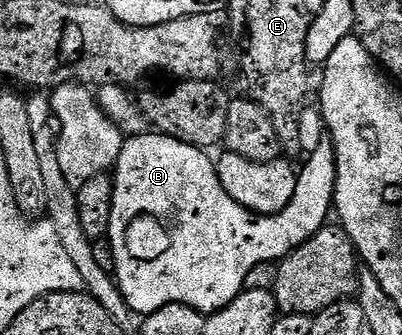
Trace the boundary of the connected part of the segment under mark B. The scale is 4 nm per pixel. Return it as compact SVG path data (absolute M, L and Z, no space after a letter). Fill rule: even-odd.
M154 130L147 131L140 136L131 136L122 145L118 163L112 169L114 197L112 198L112 218L108 239L114 251L113 275L116 277L118 289L122 291L122 296L126 300L127 306L130 307L131 313L149 314L160 310L166 304L183 304L203 314L219 312L221 308L232 303L247 287L246 279L253 274L254 268L260 267L261 264L272 263L271 265L273 265L275 262L282 261L293 248L299 248L301 244L308 242L308 238L312 238L312 234L327 227L329 220L326 219L332 216L334 187L336 186L336 154L333 150L319 150L313 153L312 158L307 159L310 161L298 172L298 185L292 194L292 202L288 202L288 206L284 206L284 210L280 210L275 216L255 215L244 206L240 206L240 202L233 200L228 194L228 190L224 190L224 186L220 182L217 163L206 156L209 155L203 149L180 142L171 136L163 136Z

